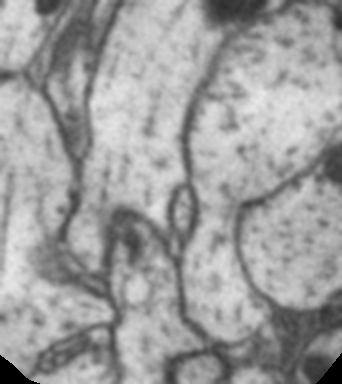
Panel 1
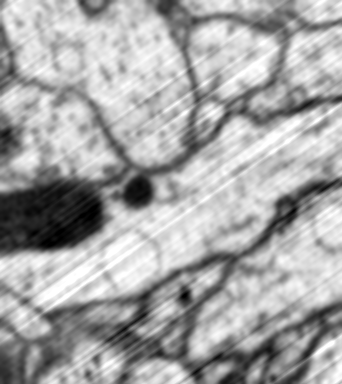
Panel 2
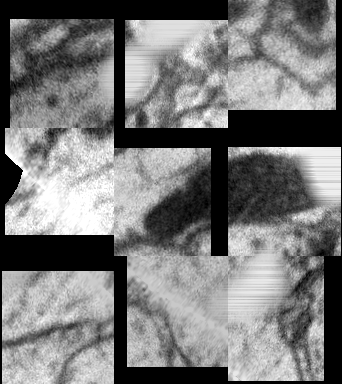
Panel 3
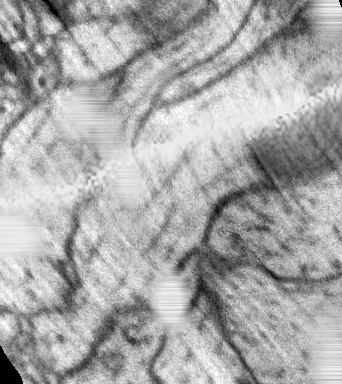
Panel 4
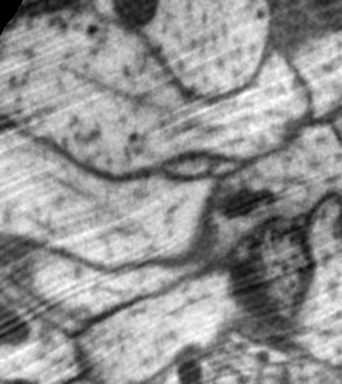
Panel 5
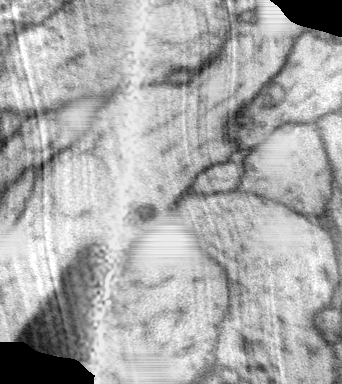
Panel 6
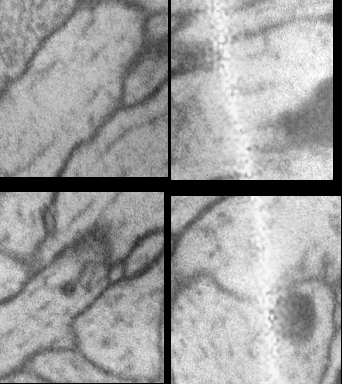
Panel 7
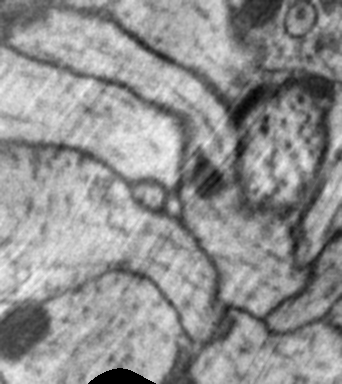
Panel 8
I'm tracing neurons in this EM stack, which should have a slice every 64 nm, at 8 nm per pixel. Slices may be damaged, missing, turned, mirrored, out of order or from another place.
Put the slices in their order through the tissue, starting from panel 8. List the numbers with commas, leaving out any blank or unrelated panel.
8, 5, 1, 7, 4, 6, 2, 3

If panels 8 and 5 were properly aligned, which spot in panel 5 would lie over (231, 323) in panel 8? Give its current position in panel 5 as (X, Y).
(302, 102)

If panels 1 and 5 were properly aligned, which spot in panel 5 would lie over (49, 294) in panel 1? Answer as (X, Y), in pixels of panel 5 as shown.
(308, 277)

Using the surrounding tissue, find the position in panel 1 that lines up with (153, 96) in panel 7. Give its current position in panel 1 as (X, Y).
(86, 128)

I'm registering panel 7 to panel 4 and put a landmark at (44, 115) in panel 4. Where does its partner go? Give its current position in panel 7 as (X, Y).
(83, 30)

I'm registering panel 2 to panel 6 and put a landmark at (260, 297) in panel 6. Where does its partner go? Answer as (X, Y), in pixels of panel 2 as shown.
(87, 58)

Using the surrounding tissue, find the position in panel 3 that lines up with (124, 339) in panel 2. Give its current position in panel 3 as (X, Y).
(189, 71)

